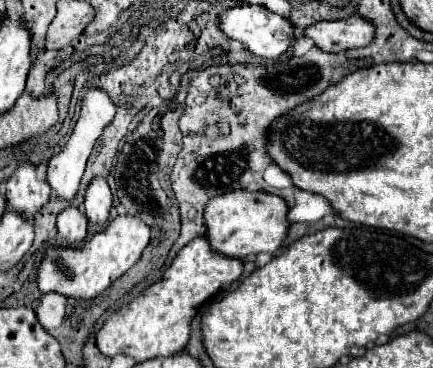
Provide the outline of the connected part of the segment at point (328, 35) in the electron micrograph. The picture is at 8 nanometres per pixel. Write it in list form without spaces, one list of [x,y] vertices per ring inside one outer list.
[[[349,16],[331,22],[317,22],[305,28],[315,46],[323,52],[343,52],[349,48],[367,46],[373,40],[373,24],[361,16]]]

